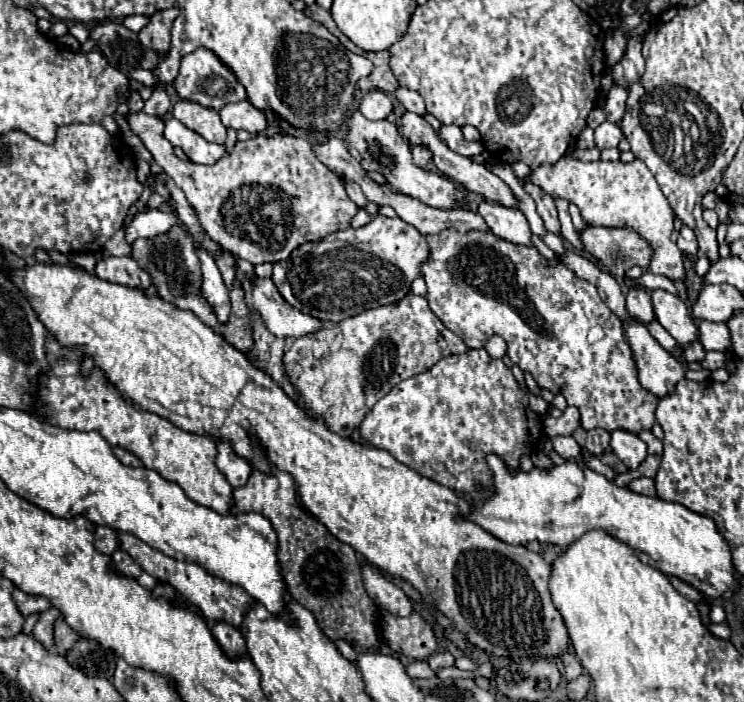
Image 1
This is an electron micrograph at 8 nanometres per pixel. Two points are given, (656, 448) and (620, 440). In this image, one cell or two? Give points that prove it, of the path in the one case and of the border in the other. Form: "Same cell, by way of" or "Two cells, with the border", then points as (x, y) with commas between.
Two cells, with the border (638, 434), (638, 437), (640, 437), (640, 439), (642, 439), (642, 441), (646, 443), (647, 452), (649, 454)

